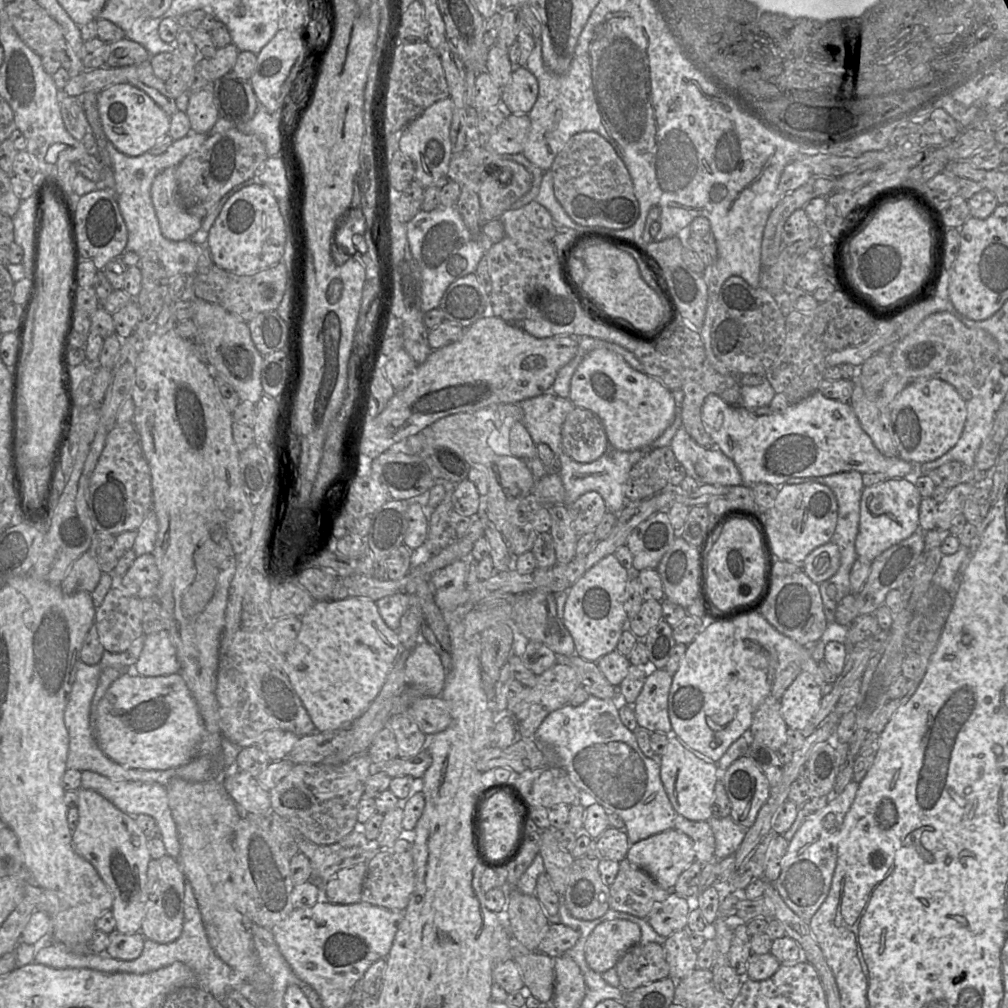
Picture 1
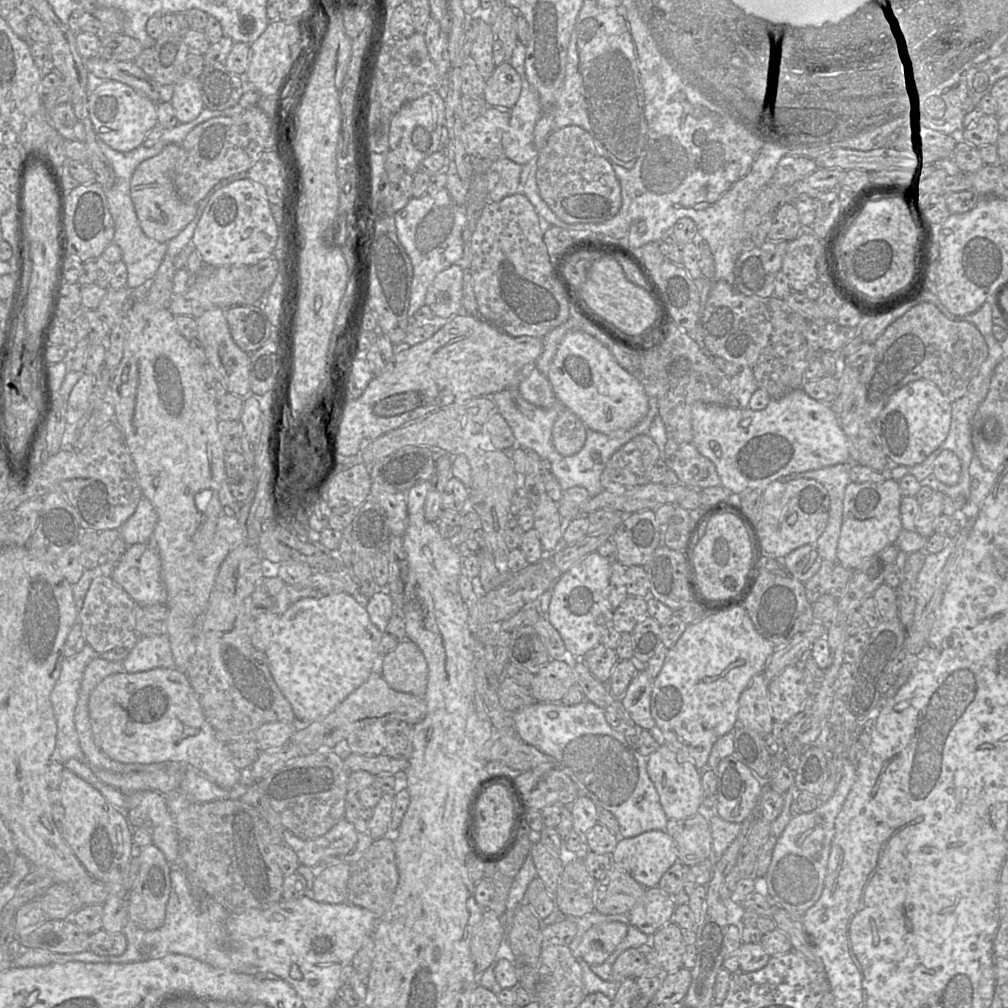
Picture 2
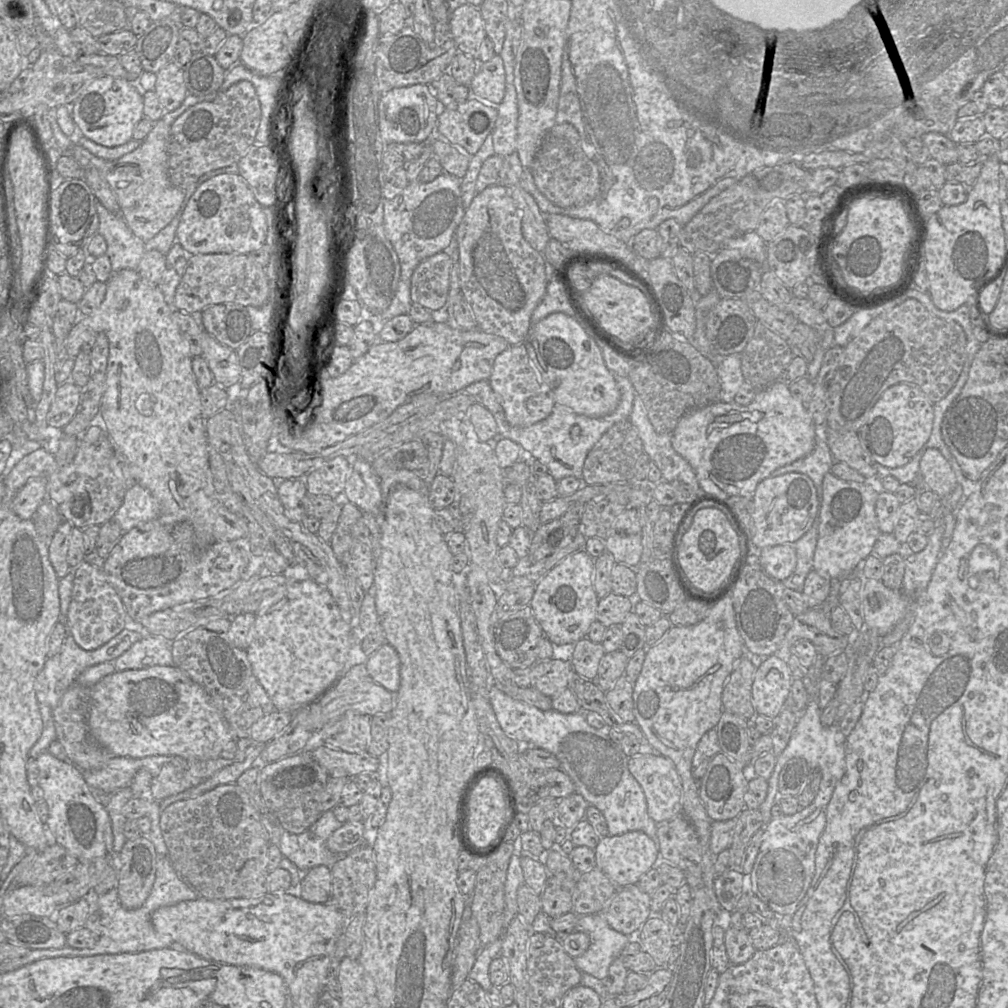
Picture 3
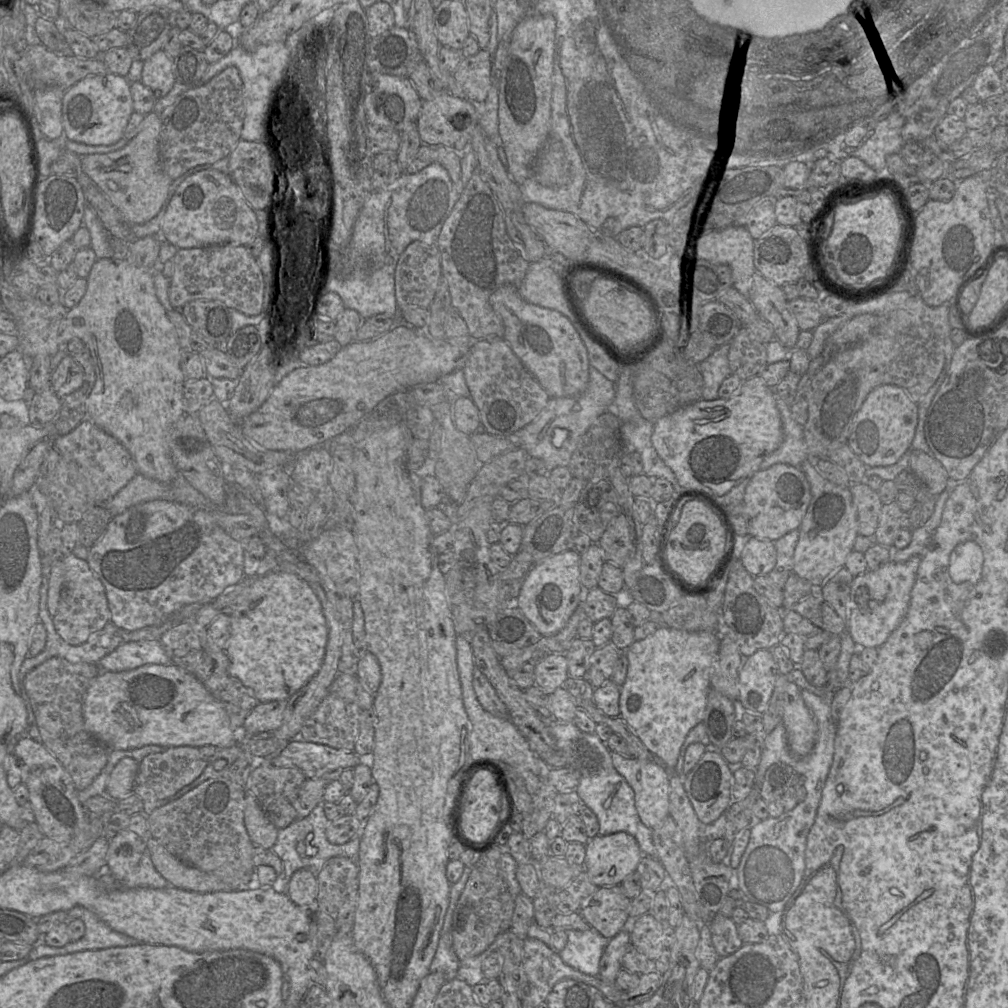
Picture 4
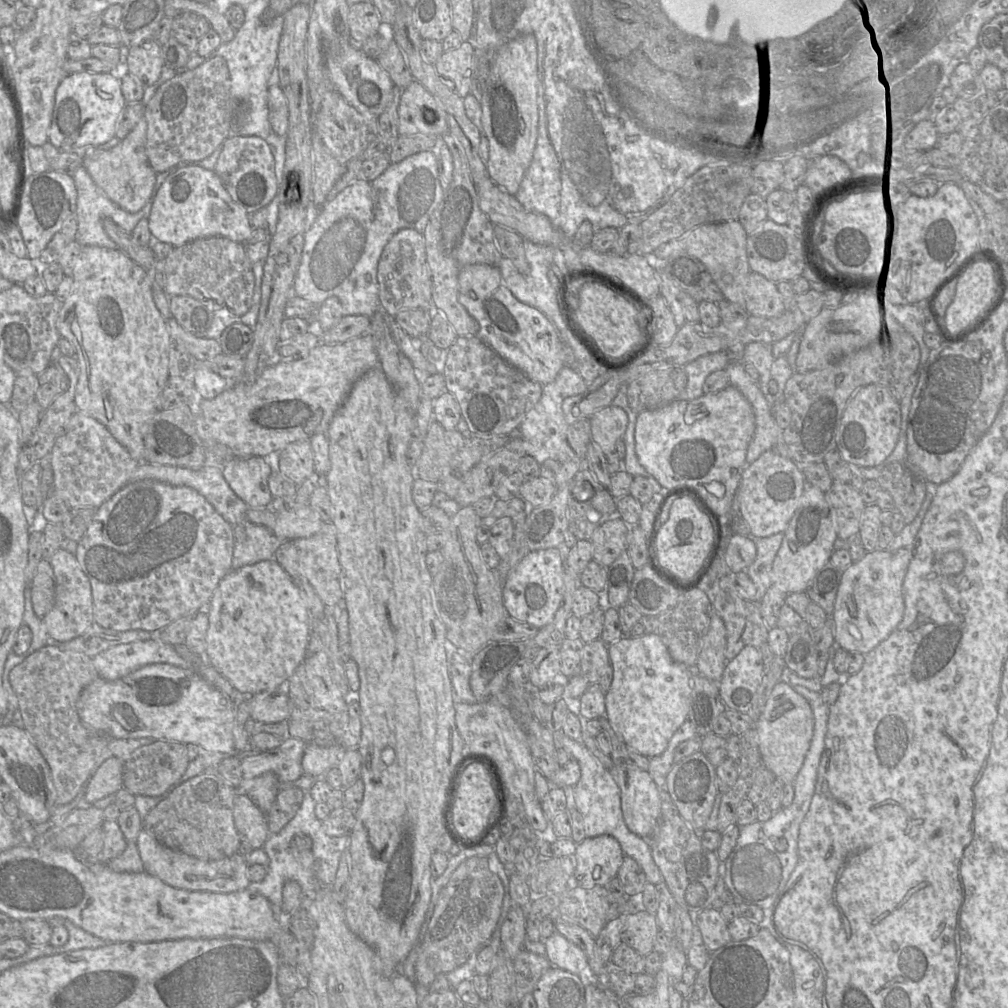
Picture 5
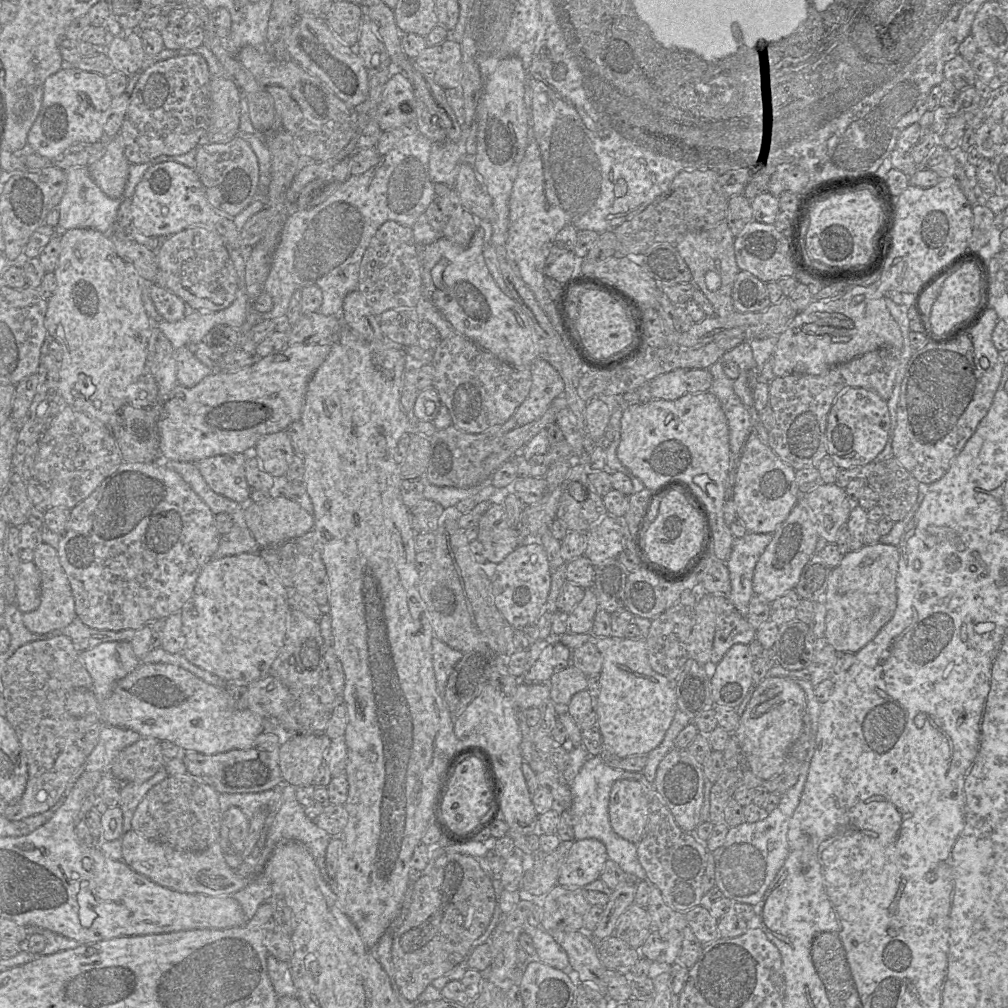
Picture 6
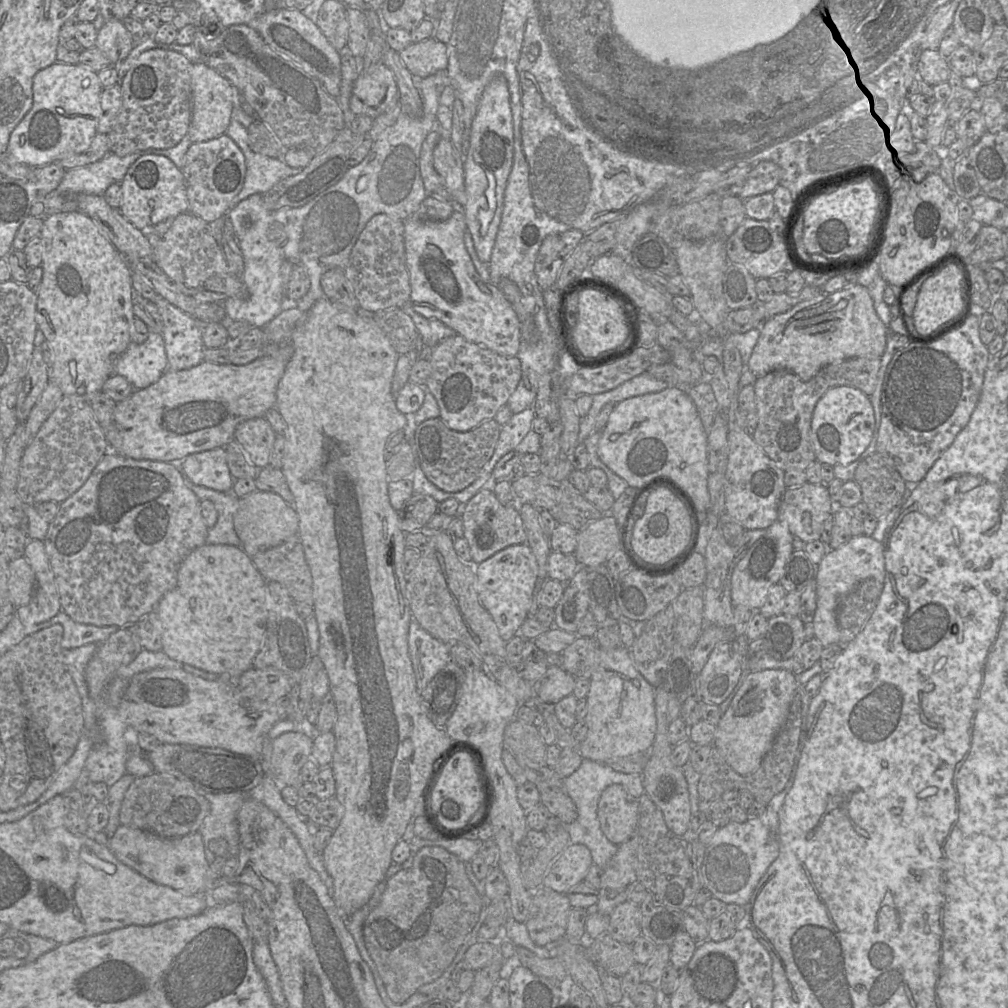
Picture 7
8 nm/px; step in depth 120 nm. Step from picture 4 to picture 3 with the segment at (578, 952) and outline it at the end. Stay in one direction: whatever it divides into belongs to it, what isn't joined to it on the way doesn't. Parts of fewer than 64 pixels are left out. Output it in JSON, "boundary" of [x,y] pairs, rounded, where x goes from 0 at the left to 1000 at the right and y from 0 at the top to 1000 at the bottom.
{"boundary":[[[595,906],[574,909],[569,924],[582,926],[585,930],[585,938],[581,944],[568,950],[577,964],[575,976],[588,981],[597,991],[602,990],[604,987],[597,971],[602,968],[608,952],[615,947],[628,931],[607,922]]]}

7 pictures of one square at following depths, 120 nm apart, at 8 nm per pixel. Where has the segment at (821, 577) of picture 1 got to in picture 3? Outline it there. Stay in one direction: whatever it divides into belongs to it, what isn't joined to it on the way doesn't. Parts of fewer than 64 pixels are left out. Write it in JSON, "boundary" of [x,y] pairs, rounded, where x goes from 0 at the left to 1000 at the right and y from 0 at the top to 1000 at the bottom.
{"boundary":[[[788,539],[770,541],[750,545],[748,540],[745,543],[745,550],[751,548],[753,558],[758,566],[766,573],[777,576],[789,565],[791,550]]]}

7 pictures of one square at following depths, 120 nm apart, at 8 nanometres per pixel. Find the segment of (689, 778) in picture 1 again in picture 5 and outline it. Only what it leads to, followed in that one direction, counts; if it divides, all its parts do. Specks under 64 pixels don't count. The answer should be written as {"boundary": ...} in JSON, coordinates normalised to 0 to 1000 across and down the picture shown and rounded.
{"boundary":[[[577,713],[576,736],[580,741],[606,766],[616,787],[616,803],[623,822],[634,830],[644,832],[648,829],[656,812],[656,793],[654,782],[642,764],[632,761],[611,759],[604,749],[598,747],[592,740],[590,732],[582,725],[582,715]]]}

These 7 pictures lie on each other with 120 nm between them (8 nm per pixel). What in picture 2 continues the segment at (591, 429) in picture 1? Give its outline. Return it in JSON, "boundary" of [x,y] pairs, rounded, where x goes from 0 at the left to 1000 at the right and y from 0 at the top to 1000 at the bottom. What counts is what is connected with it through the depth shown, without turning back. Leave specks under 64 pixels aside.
{"boundary":[[[560,406],[549,422],[550,442],[559,452],[569,451],[579,442],[582,428],[582,423],[569,409]]]}

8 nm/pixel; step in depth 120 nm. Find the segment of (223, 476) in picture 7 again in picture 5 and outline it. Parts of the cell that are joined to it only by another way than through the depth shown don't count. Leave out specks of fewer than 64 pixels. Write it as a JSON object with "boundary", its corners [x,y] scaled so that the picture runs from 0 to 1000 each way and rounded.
{"boundary":[[[233,453],[220,462],[228,484],[247,504],[262,505],[271,495],[266,483],[270,465],[261,453]]]}

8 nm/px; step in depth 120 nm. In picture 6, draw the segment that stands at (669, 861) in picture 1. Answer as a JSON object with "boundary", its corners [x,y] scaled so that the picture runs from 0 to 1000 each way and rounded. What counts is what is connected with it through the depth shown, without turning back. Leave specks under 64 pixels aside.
{"boundary":[[[592,832],[569,833],[557,860],[554,878],[577,881],[595,871],[603,853],[600,838]]]}

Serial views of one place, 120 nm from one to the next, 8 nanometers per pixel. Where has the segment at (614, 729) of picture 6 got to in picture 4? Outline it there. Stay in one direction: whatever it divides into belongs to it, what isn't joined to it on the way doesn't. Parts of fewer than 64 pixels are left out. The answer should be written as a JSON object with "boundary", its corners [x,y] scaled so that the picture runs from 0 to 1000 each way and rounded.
{"boundary":[[[656,621],[640,634],[630,635],[618,646],[623,655],[623,666],[615,685],[615,711],[629,725],[641,743],[667,765],[670,765],[682,728],[688,721],[696,717],[712,645],[713,632],[710,627],[684,627]]]}

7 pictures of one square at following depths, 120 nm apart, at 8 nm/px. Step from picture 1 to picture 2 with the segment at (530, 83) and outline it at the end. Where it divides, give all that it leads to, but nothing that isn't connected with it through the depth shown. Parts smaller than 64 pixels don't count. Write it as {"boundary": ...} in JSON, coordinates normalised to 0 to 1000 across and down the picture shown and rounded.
{"boundary":[[[499,62],[482,78],[478,96],[485,106],[507,109],[516,96],[518,82],[519,76],[505,62]]]}

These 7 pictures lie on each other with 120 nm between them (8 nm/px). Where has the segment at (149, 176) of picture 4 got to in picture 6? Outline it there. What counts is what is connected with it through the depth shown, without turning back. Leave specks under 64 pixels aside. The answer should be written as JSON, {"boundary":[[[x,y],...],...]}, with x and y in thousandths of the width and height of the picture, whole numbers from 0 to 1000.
{"boundary":[[[119,134],[105,140],[102,155],[87,165],[96,185],[109,196],[120,198],[126,182],[130,162],[123,153]]]}

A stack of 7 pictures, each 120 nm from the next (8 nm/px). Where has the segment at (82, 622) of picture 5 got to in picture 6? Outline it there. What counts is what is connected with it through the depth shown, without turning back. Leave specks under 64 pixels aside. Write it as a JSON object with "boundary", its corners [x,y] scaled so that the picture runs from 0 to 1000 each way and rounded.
{"boundary":[[[42,538],[35,547],[33,556],[41,570],[41,597],[37,604],[23,608],[22,615],[29,626],[46,629],[67,621],[75,612],[74,595],[67,573],[60,560],[55,543]]]}

